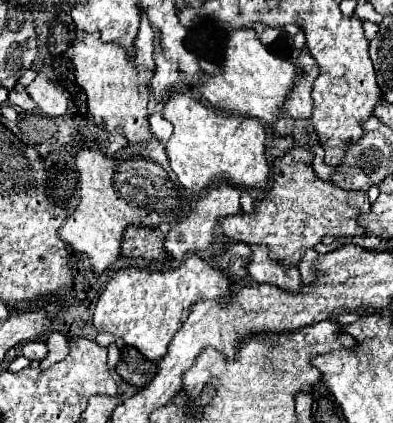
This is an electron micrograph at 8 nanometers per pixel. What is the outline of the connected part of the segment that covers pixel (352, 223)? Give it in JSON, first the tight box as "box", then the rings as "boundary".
{"box":[222,147,372,269],"boundary":[[[296,147],[274,161],[274,181],[268,195],[256,205],[252,215],[230,215],[222,219],[224,235],[248,245],[266,245],[272,259],[278,259],[284,269],[298,267],[304,253],[322,243],[326,235],[366,235],[358,225],[362,213],[370,213],[372,205],[366,191],[346,191],[316,177],[312,169],[314,153]]]}

